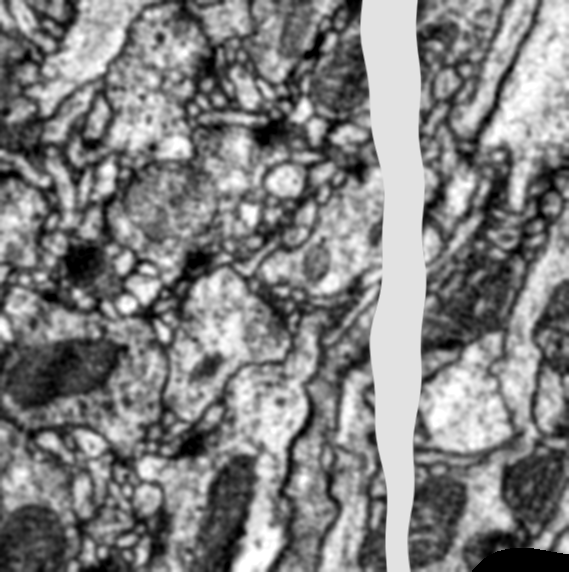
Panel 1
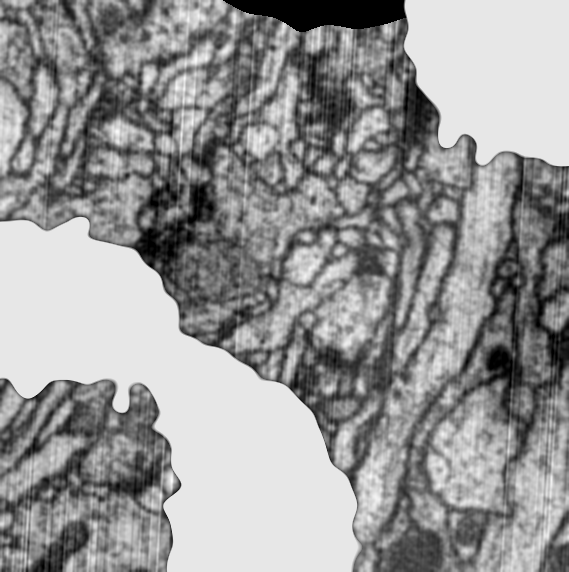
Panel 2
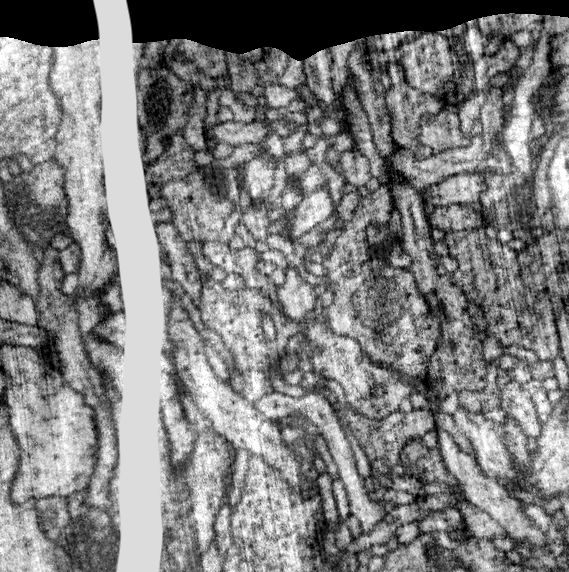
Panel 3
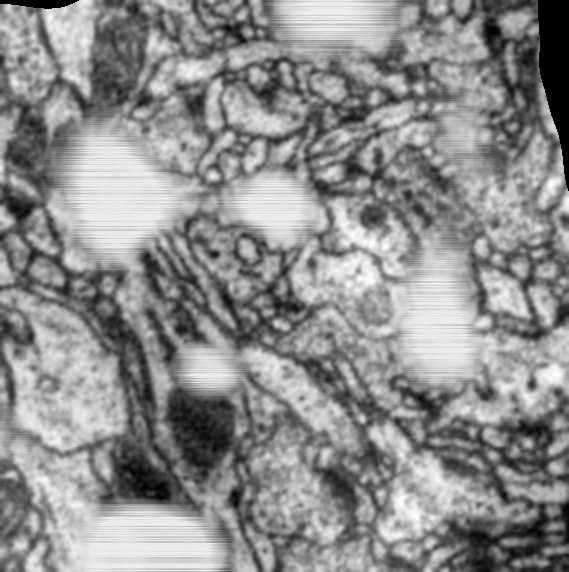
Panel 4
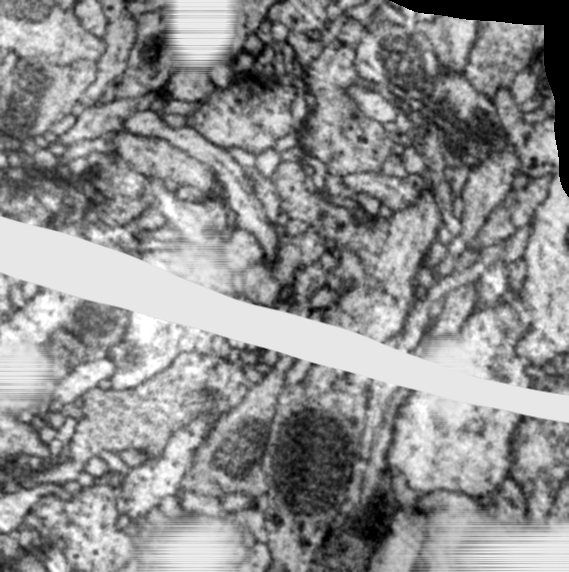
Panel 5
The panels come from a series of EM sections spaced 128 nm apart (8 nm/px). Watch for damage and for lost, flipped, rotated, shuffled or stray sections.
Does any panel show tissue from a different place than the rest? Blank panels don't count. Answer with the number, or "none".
none

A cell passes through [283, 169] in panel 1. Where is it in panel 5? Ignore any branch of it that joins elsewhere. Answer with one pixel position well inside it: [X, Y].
[243, 251]

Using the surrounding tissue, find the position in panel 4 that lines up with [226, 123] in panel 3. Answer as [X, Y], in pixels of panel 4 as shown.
[190, 59]

